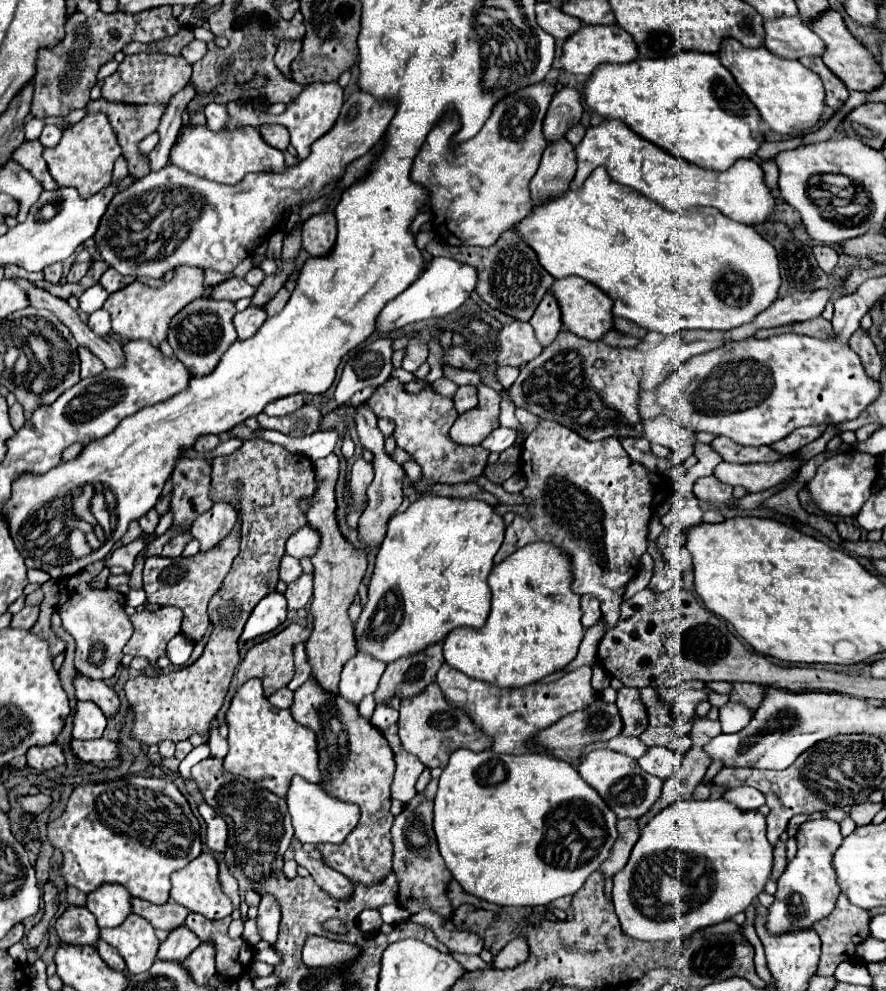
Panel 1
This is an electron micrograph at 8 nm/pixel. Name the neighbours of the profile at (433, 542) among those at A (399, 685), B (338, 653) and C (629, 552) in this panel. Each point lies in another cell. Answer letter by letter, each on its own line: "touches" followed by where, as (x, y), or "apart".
A: touches (416, 652)
B: touches (355, 638)
C: touches (500, 545)

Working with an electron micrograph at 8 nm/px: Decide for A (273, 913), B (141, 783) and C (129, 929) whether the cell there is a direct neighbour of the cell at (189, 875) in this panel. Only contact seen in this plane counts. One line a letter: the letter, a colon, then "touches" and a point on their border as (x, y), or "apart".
A: apart
B: touches (175, 871)
C: apart

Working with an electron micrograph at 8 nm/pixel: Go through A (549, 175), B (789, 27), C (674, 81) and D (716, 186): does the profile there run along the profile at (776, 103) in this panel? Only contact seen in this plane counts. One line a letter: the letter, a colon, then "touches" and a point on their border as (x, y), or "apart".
A: apart
B: touches (780, 56)
C: touches (742, 90)
D: apart

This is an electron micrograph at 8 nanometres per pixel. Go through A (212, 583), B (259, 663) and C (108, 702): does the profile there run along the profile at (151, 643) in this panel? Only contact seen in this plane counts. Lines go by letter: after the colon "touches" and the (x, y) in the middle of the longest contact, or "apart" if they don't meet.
A: touches (180, 609)
B: apart
C: apart

